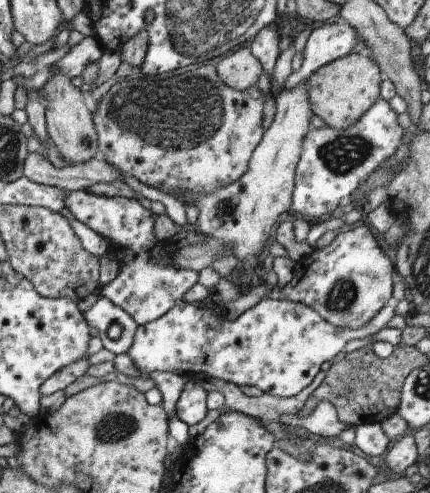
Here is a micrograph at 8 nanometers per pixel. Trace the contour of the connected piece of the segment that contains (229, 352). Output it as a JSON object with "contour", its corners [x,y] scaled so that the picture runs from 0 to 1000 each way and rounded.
{"contour":[[[612,602],[598,617],[579,623],[542,651],[526,647],[521,625],[505,617],[488,619],[488,611],[463,615],[426,615],[416,609],[407,619],[337,659],[319,661],[305,704],[295,708],[295,724],[314,736],[319,757],[342,761],[356,753],[437,757],[444,765],[479,765],[512,769],[528,777],[595,785],[605,797],[630,801],[635,807],[681,805],[705,785],[723,777],[730,761],[742,753],[751,732],[765,732],[788,712],[798,712],[802,696],[816,688],[849,688],[900,659],[900,651],[916,641],[921,611],[907,609],[891,627],[844,663],[807,665],[765,659],[742,637],[721,623],[695,613],[651,606],[649,602]]]}

